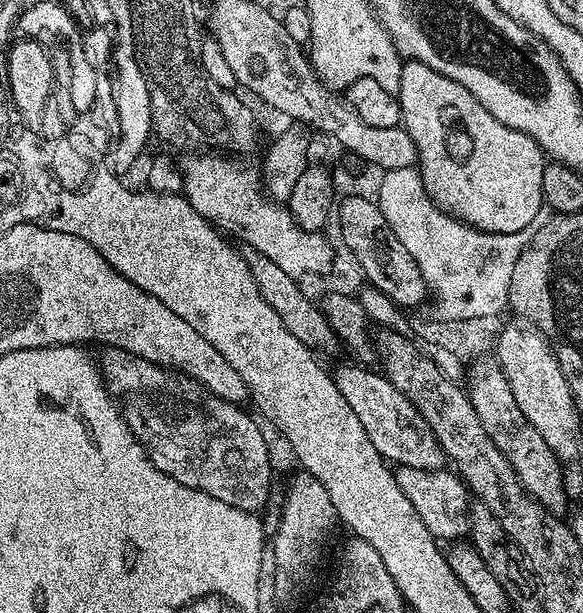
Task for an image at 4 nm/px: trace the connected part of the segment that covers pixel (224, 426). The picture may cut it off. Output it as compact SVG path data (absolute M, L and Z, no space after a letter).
M105 347L102 352L99 370L105 389L119 404L125 424L144 445L153 464L163 473L175 477L179 485L199 489L214 504L261 513L269 499L269 486L273 483L273 463L269 460L269 443L261 432L262 424L256 418L253 420L244 411L244 406L223 401L190 375L166 369L135 353L127 353L122 347Z

